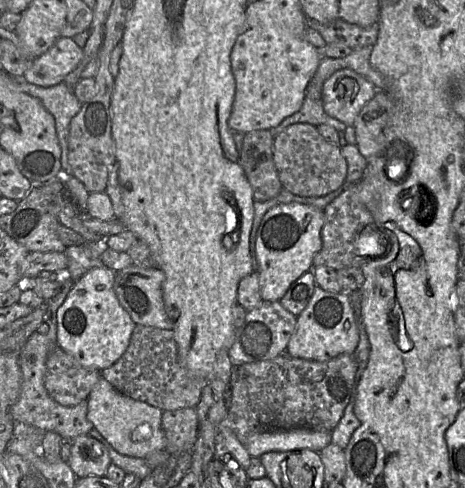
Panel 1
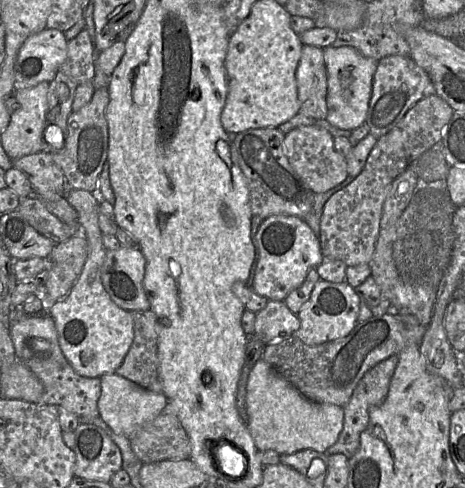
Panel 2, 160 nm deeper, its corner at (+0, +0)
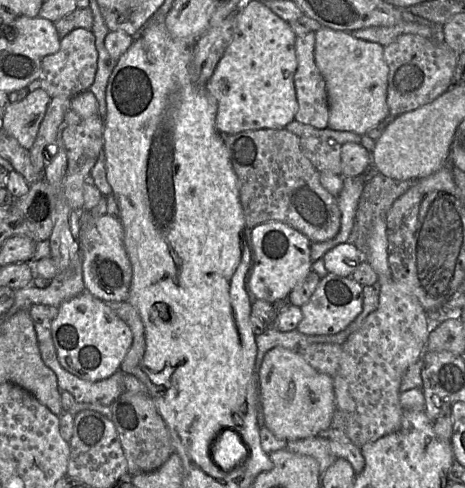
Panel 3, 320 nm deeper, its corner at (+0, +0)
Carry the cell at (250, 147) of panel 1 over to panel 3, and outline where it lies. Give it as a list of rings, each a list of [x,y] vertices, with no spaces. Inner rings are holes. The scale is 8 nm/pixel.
[[[284,129],[247,130],[224,140],[232,166],[239,180],[240,202],[246,227],[254,228],[266,222],[282,222],[304,234],[311,242],[334,238],[341,227],[341,212],[333,197],[322,185],[319,172],[304,156],[300,138]]]

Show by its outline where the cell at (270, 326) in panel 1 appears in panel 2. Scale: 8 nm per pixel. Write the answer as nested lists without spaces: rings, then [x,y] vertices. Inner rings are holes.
[[[284,301],[267,302],[266,307],[256,314],[254,334],[266,345],[291,337],[300,327],[297,315],[293,314]]]

